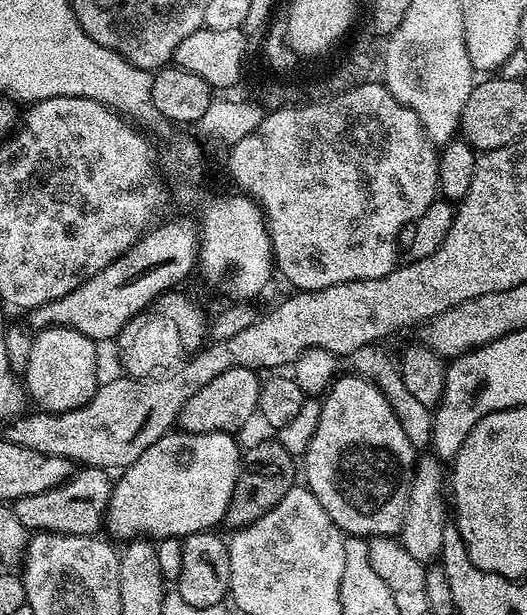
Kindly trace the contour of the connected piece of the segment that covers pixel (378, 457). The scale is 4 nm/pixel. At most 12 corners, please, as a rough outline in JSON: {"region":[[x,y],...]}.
{"region":[[376,384],[321,399],[304,486],[346,536],[400,532],[415,448]]}

